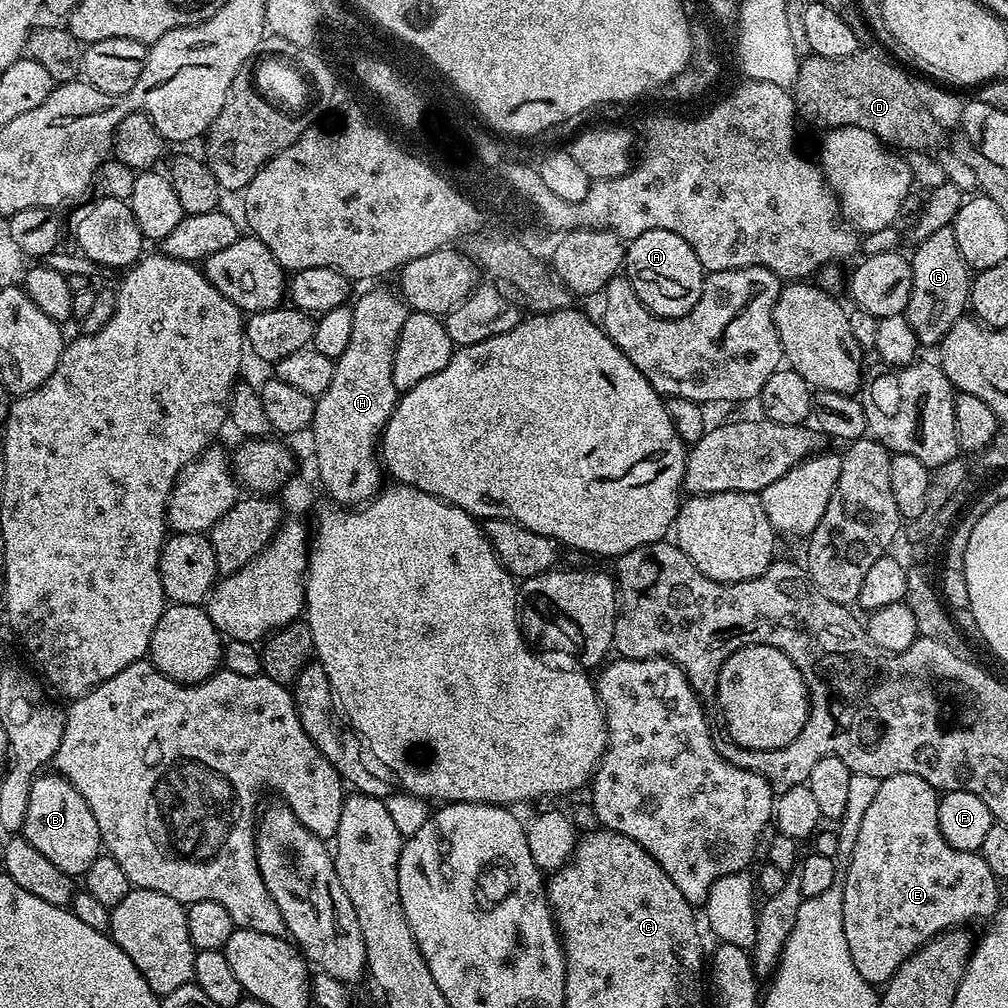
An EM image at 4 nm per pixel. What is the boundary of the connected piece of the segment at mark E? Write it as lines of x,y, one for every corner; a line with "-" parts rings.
894,774
890,778
880,781
878,794
874,802
870,802
870,807
866,809
865,816
862,817
862,826
858,826
858,842
854,842
854,854
850,858
847,868
842,872
842,930
846,930
846,946
850,946
850,958
854,962
854,970
862,974
862,978
873,986
884,986
895,974
900,966
910,958
919,948
922,948
928,940
948,929
959,929
961,926
968,926
971,920
991,921
996,915
997,909
1001,907
1000,898
1001,881
996,878
986,864
979,852
967,852
966,850
954,850
946,842
946,838
940,829
938,822
938,806
940,796
937,789
932,788
922,778
914,774

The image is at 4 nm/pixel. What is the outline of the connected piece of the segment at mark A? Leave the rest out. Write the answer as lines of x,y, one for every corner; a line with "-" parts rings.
646,230
646,234
638,234
627,245
624,254
623,271
628,281
634,286
634,294
646,305
656,316
670,316
679,318
685,316
698,302
698,298
704,293
704,268
698,262
698,254
686,246
686,238
674,234
670,230

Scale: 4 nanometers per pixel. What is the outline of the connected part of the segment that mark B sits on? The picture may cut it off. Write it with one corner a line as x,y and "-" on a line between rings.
59,774
44,775
37,775
30,786
22,835
30,842
30,846
34,846
34,850
39,850
49,862
54,862
58,870
73,878
83,877
84,872
90,870
90,862
102,855
98,822
94,822
94,814
90,806
86,806
86,798
74,790
66,777

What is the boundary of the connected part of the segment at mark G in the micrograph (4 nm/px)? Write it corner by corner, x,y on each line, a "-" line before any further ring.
949,226
942,230
934,230
926,239
915,245
916,253
911,253
912,262
912,289
910,290
910,302
908,303
907,318
914,330
916,339
921,345
939,345
944,335
965,315
970,304
970,269
962,258
962,250
958,250
958,242
954,238
954,230

